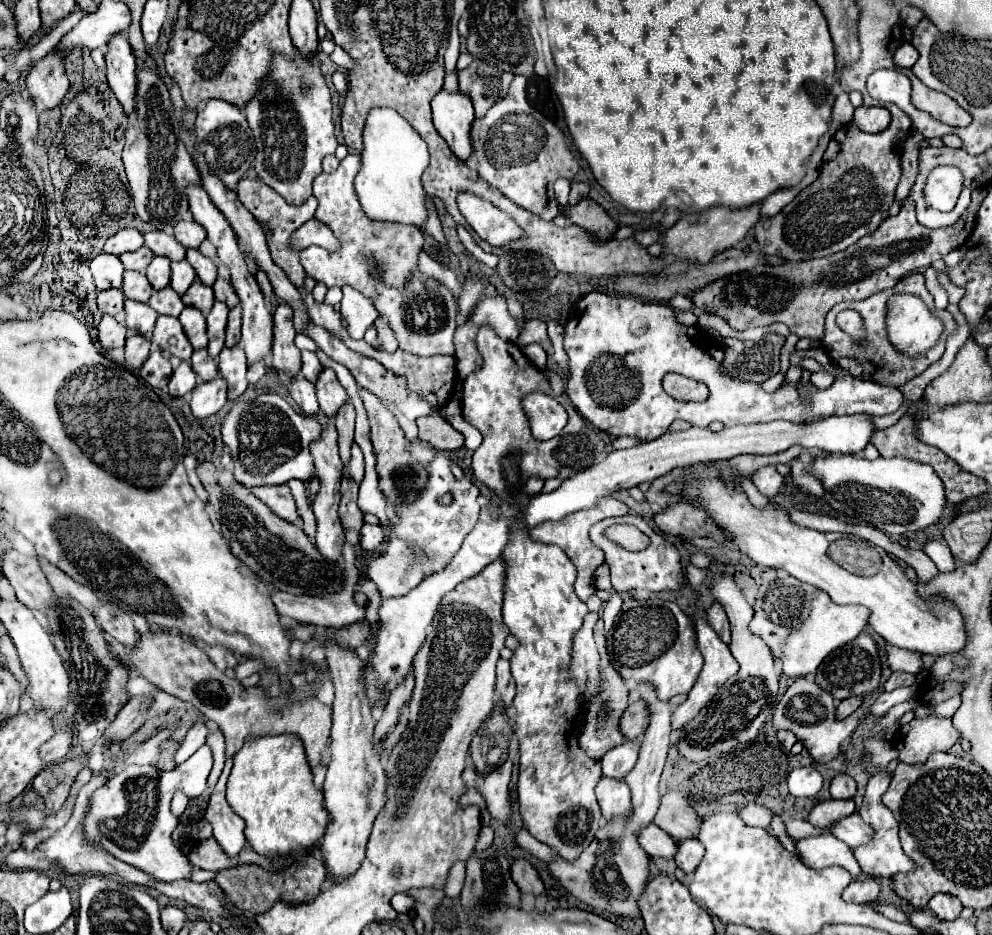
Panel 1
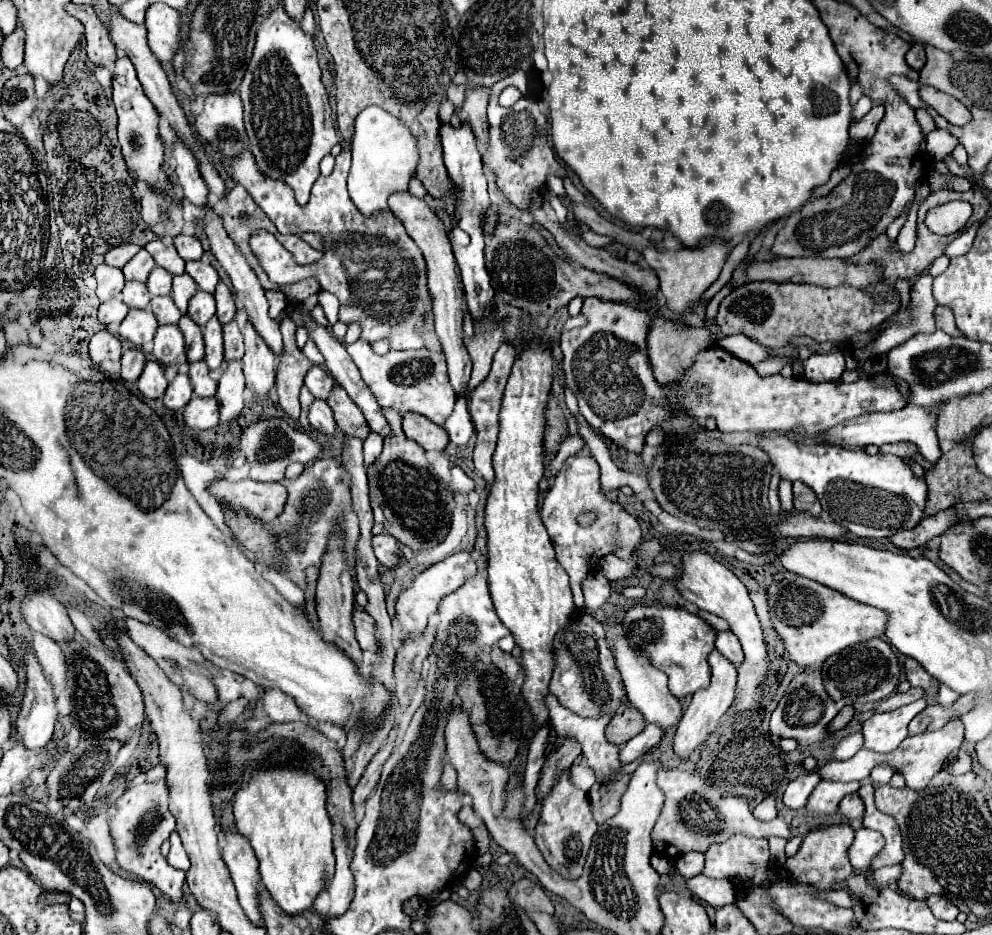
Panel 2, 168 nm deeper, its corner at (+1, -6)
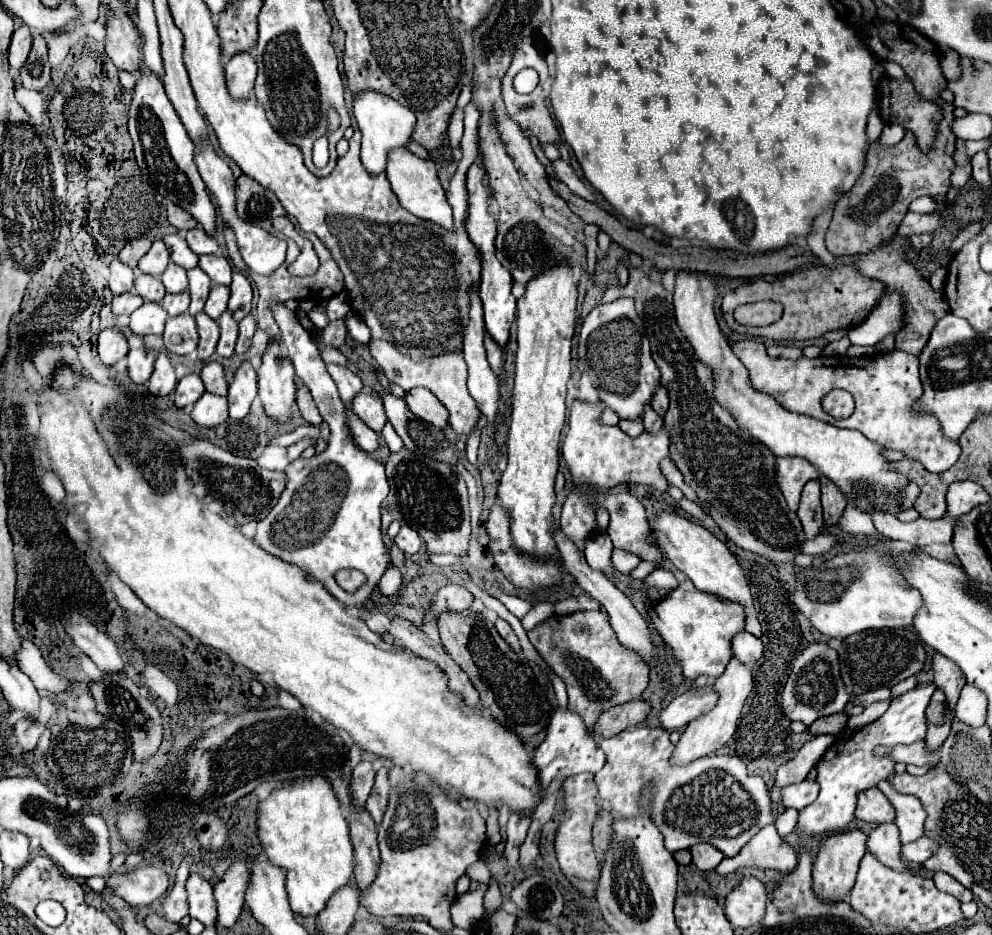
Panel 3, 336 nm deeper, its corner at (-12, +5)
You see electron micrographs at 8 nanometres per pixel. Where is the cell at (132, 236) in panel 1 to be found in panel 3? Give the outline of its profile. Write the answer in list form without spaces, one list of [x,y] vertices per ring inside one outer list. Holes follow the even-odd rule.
[[[145,237],[133,239],[133,241],[129,241],[129,243],[121,249],[119,259],[121,259],[125,265],[129,265],[129,267],[133,267],[133,269],[137,271],[137,261],[149,251],[149,247],[151,247],[151,241],[149,241],[149,239],[145,239]]]

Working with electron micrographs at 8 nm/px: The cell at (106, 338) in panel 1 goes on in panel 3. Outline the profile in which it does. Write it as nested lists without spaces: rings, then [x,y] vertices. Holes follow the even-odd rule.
[[[109,327],[99,333],[97,351],[99,351],[99,357],[105,365],[115,365],[119,359],[123,359],[127,355],[129,343],[117,327]]]

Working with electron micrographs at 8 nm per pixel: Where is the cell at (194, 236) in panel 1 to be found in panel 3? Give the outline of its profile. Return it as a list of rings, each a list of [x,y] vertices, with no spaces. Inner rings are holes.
[[[195,227],[195,229],[187,231],[187,243],[197,255],[205,255],[205,253],[215,253],[217,251],[217,241],[211,235],[207,235],[201,227]]]

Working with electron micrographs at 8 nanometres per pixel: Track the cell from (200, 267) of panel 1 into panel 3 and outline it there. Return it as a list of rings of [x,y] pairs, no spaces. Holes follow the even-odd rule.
[[[201,255],[199,257],[199,267],[211,277],[213,283],[217,285],[231,285],[231,265],[225,257],[217,255]]]

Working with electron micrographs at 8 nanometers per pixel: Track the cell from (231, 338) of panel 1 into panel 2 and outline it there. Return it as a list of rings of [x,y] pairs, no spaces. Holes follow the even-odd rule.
[[[232,320],[224,324],[224,360],[240,360],[244,356],[244,340],[238,324]]]

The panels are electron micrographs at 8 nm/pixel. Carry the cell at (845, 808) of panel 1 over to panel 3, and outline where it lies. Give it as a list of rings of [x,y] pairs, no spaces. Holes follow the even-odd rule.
[[[853,829],[853,831],[845,831],[845,833],[835,833],[825,837],[819,843],[819,851],[817,857],[813,861],[813,891],[823,899],[843,899],[843,895],[847,891],[851,891],[857,871],[859,871],[859,863],[865,855],[865,843],[867,843],[867,835],[861,829]]]

